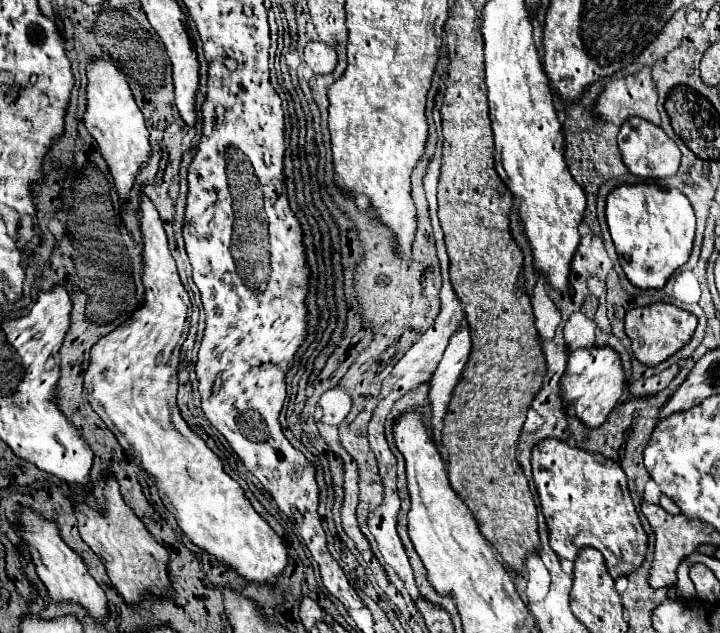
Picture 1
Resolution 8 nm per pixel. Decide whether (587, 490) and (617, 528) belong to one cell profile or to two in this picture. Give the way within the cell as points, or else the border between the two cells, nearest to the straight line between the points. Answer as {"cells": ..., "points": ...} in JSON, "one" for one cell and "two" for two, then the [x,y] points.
{"cells":"one","points":[[607,521]]}

